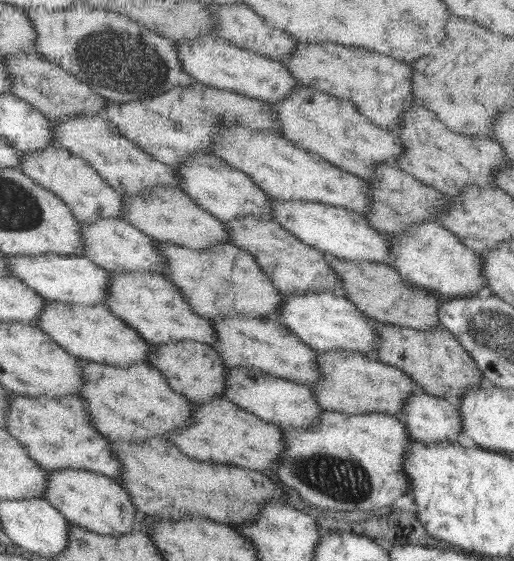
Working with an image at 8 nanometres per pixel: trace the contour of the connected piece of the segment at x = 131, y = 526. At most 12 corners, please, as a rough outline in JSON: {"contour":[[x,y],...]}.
{"contour":[[85,470],[48,473],[44,498],[97,535],[135,531],[118,481]]}

